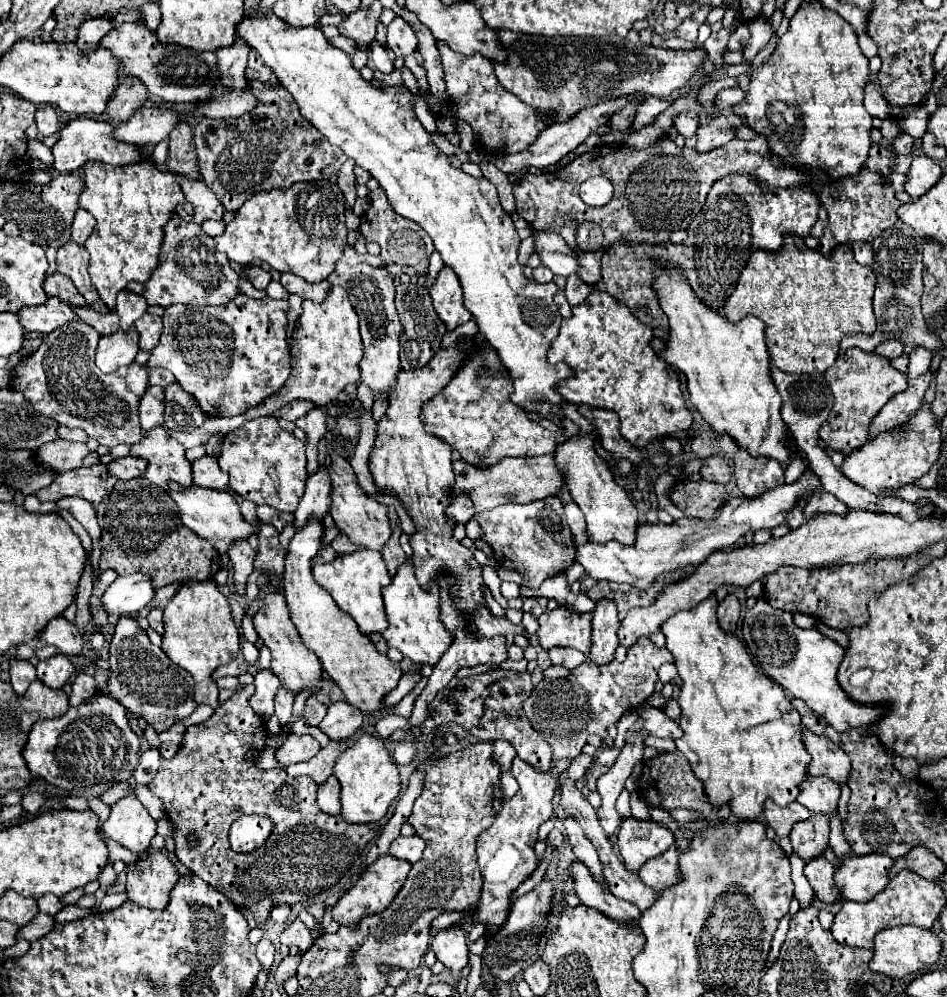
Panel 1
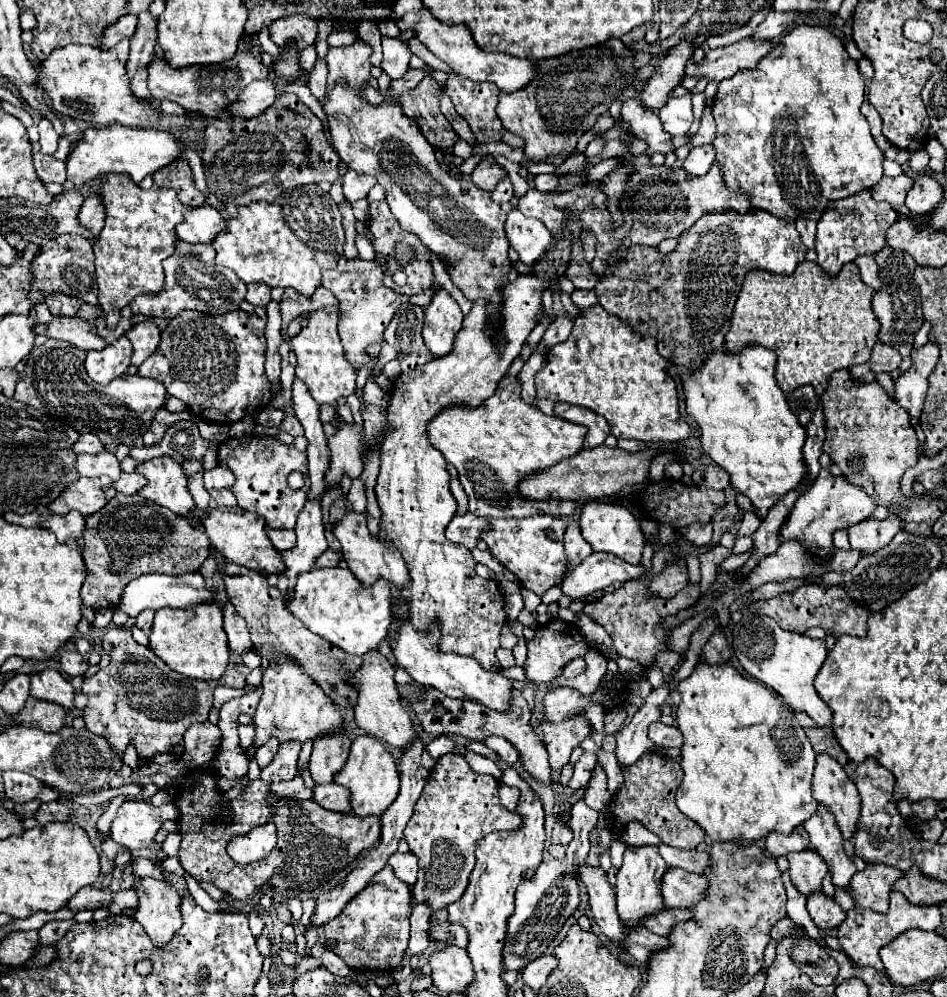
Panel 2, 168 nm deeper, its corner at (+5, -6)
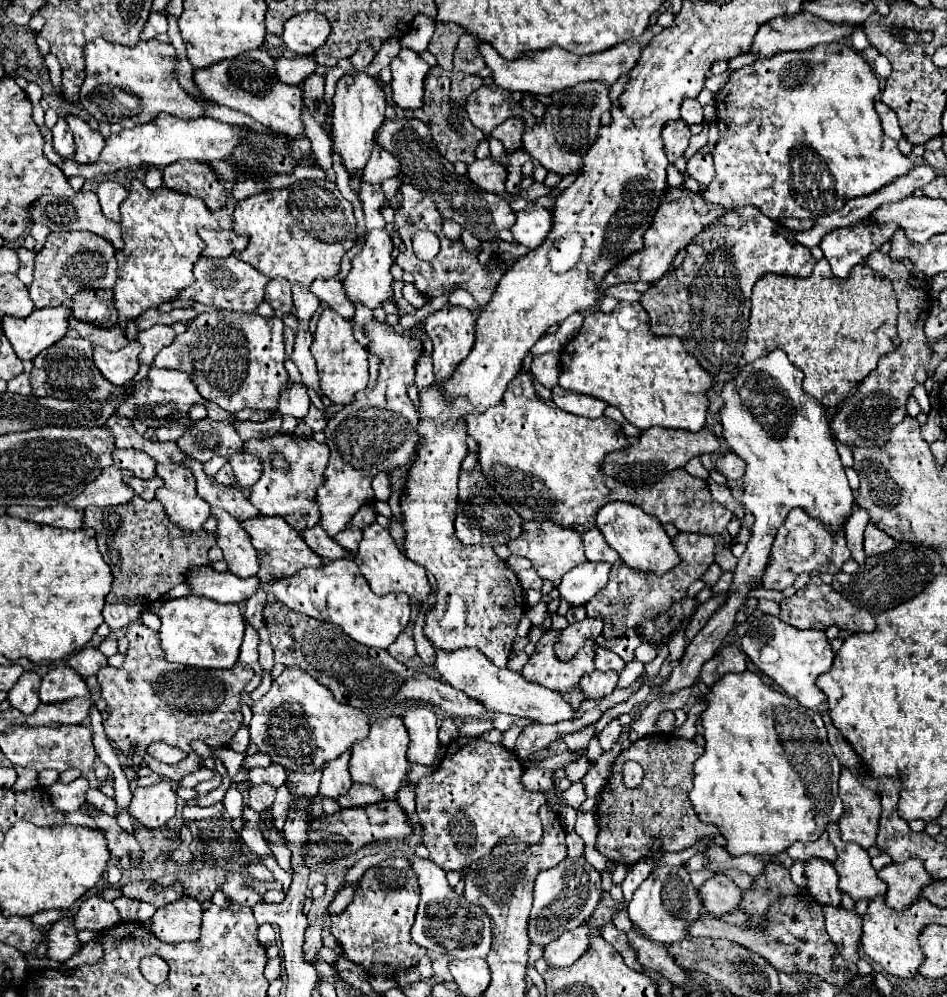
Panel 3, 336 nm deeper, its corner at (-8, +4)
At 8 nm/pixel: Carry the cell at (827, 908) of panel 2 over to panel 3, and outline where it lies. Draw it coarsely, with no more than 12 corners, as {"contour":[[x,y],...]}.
{"contour":[[824,906],[826,930],[842,958],[856,964],[862,918]]}

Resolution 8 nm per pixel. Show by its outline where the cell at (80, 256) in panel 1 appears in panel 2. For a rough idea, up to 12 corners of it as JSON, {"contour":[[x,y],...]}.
{"contour":[[63,234],[31,262],[31,302],[97,300],[91,242]]}

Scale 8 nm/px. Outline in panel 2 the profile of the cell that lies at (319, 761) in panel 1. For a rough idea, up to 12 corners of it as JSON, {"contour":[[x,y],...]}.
{"contour":[[297,774],[291,780],[275,782],[271,796],[311,798],[313,788],[307,788]]}

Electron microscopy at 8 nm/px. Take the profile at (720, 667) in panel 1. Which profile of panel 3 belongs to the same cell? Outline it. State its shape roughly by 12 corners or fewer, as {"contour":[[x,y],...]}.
{"contour":[[726,674],[688,798],[730,856],[842,816],[822,716]]}

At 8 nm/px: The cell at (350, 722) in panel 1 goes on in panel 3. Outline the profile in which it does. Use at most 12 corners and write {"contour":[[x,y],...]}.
{"contour":[[350,750],[324,766],[320,798],[350,790]]}

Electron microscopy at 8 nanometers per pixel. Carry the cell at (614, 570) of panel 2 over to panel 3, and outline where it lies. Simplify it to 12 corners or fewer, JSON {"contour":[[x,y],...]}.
{"contour":[[584,562],[556,586],[572,608],[606,586],[610,564]]}

